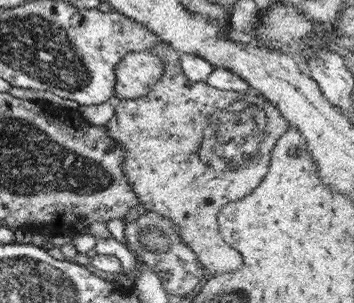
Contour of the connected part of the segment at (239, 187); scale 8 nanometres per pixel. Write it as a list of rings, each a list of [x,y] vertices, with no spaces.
[[[155,38],[153,48],[147,52],[153,55],[159,55],[163,59],[163,72],[161,76],[154,82],[154,84],[147,89],[146,93],[139,98],[130,98],[127,100],[114,101],[113,116],[104,124],[106,130],[109,130],[110,137],[114,138],[121,146],[124,152],[122,158],[122,173],[126,176],[131,190],[134,192],[139,204],[144,207],[145,211],[153,211],[161,216],[167,218],[176,226],[177,232],[192,253],[196,256],[196,261],[204,270],[204,274],[215,276],[219,273],[229,272],[238,269],[242,265],[242,256],[234,249],[231,248],[220,237],[217,231],[217,213],[222,206],[231,202],[237,202],[239,198],[247,196],[261,182],[265,176],[270,161],[270,152],[275,144],[275,141],[288,129],[288,122],[280,115],[280,112],[273,106],[271,102],[265,100],[263,96],[257,92],[246,90],[245,92],[224,91],[209,86],[205,81],[191,82],[182,71],[179,65],[179,56],[169,44],[165,44],[163,40]]]

